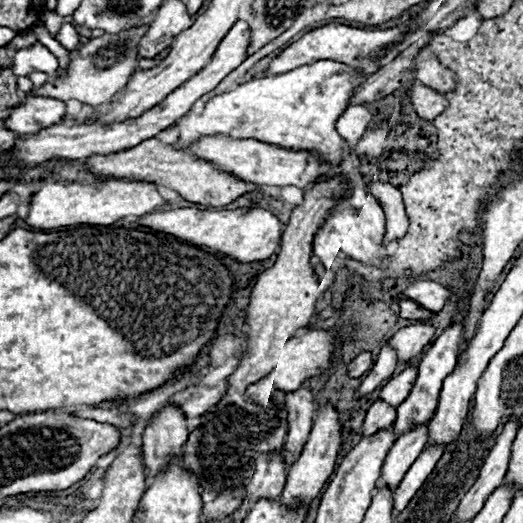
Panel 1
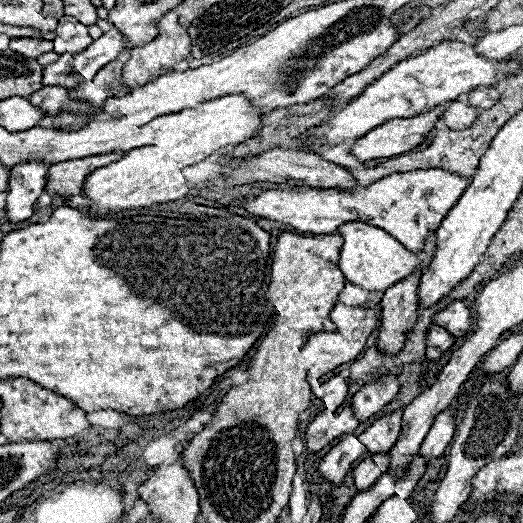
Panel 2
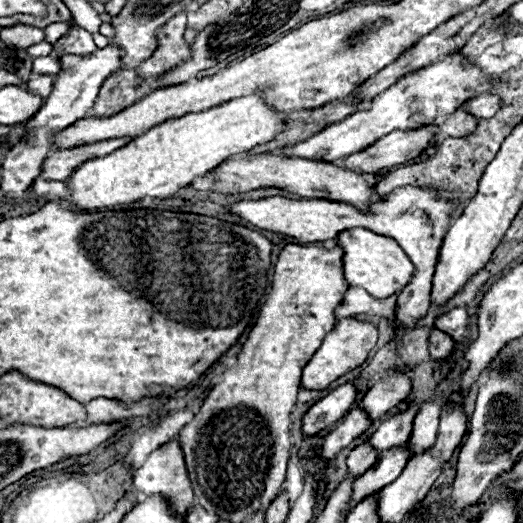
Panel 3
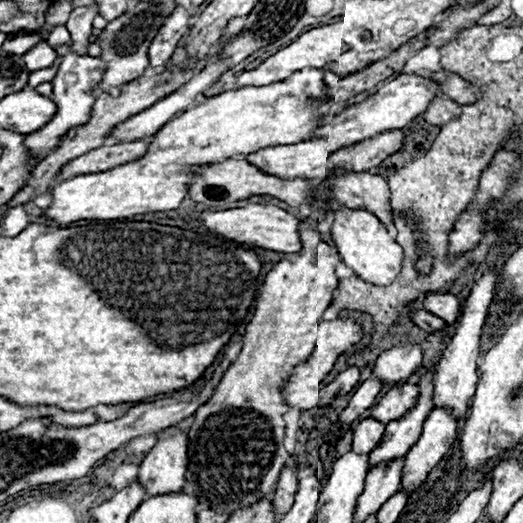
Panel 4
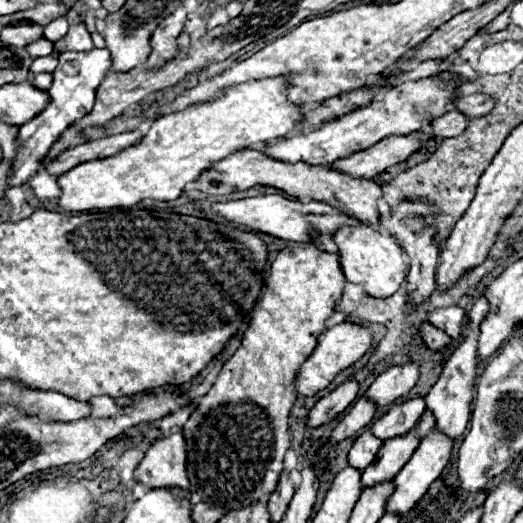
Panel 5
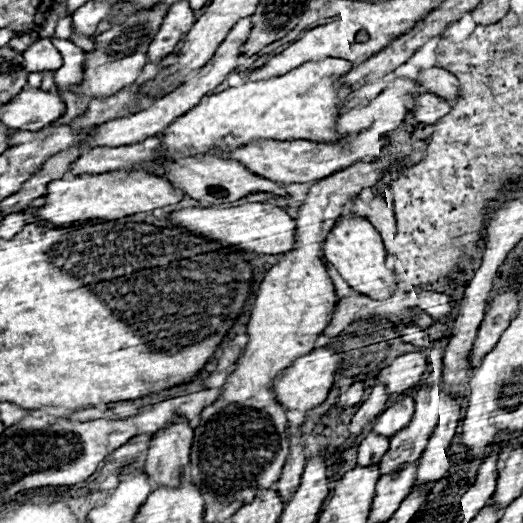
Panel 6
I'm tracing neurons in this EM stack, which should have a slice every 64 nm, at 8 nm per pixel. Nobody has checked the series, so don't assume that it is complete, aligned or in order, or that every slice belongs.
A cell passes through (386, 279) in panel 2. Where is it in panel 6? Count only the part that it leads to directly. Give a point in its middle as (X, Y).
(354, 247)

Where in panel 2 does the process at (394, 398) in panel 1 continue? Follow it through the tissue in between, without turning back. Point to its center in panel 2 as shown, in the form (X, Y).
(380, 437)

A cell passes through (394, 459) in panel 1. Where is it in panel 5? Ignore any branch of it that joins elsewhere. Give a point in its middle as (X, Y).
(372, 506)

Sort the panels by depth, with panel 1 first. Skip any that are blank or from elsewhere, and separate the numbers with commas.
1, 6, 4, 5, 3, 2

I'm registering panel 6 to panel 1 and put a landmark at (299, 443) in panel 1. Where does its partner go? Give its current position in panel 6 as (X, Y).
(296, 466)

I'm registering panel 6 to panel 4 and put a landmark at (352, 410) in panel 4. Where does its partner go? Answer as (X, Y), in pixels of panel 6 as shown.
(353, 431)

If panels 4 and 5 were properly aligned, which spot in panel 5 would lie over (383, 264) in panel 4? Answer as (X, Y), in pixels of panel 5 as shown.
(382, 275)

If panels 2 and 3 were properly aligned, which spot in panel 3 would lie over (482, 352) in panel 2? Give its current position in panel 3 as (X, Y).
(489, 361)

